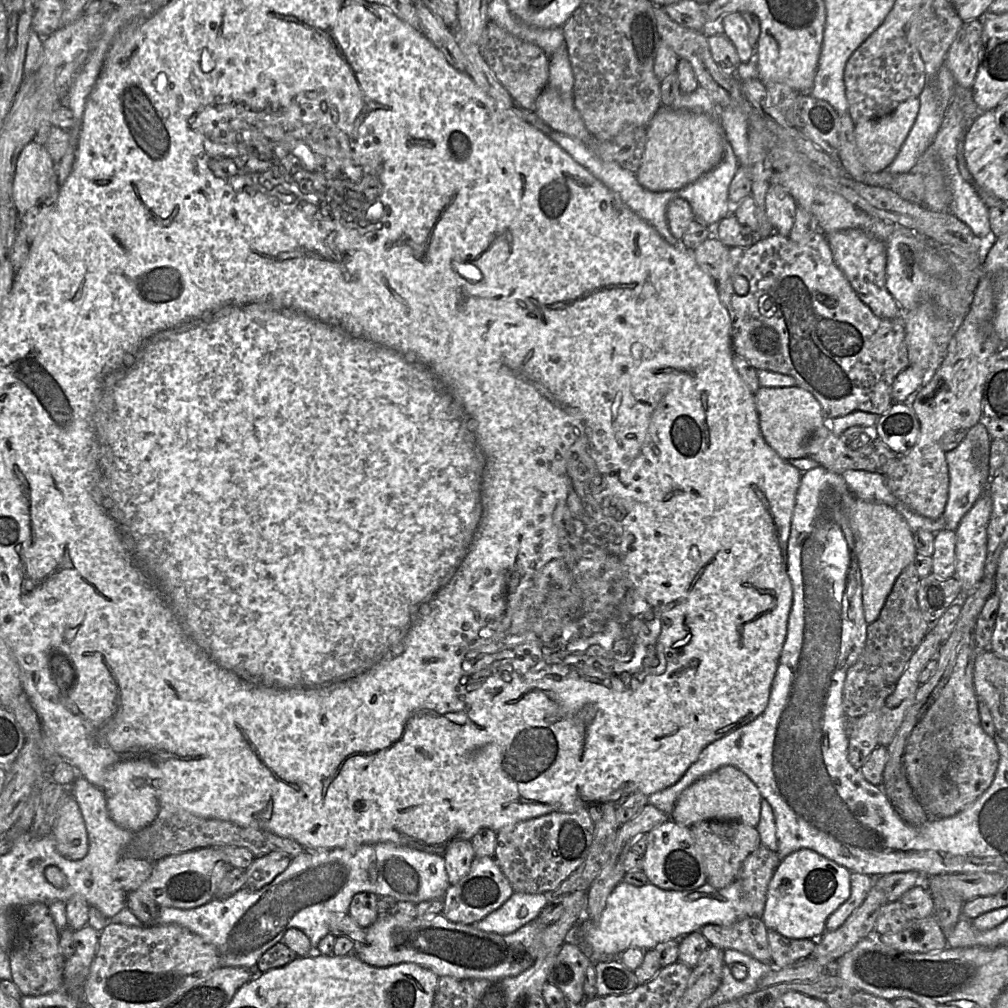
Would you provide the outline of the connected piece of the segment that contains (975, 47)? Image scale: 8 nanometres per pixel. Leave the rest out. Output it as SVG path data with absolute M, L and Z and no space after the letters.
M983 19L964 22L948 51L945 65L952 73L956 84L971 89L982 52Z

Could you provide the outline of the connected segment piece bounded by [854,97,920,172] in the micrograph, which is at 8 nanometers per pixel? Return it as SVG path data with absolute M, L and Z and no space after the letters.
M912 97L901 102L888 115L855 124L856 143L862 162L869 171L885 170L892 163L916 120L919 106L919 99Z

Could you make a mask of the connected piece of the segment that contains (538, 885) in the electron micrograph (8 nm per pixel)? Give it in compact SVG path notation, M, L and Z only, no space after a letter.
M585 810L552 812L496 831L494 859L515 892L545 894L555 890L586 859L594 822Z

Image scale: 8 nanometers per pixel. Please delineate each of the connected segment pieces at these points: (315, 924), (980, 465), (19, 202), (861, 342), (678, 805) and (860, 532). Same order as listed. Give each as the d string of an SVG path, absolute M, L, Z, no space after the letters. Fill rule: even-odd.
M391 843L367 844L355 850L339 848L304 850L290 861L281 874L260 890L251 891L243 887L227 899L212 899L205 905L191 909L162 907L159 908L157 918L151 923L142 922L129 908L124 907L109 921L142 928L154 925L180 925L213 945L219 954L222 967L242 967L255 970L263 953L282 941L284 934L290 928L303 931L309 938L311 947L317 950L319 941L329 934L331 915L348 914L351 900L357 893L369 892L378 897L391 897L396 902L409 901L417 905L427 900L443 899L449 886L445 861L439 854Z
M979 422L968 430L965 439L956 448L946 452L950 482L948 499L942 515L945 520L944 529L955 531L965 514L988 491L988 483L991 479L988 461L992 440L988 435L985 424ZM978 452L982 459L977 457Z
M31 141L20 152L13 180L13 200L18 215L29 210L48 190L55 165L45 148Z
M820 230L801 242L794 242L788 236L775 233L757 240L748 248L730 248L716 280L716 286L719 299L726 307L731 319L731 340L734 354L748 361L757 370L767 370L794 378L796 386L810 392L819 402L825 419L842 417L854 411L881 416L894 404L891 394L893 381L901 371L910 365L902 316L893 319L879 318L859 299L843 272L836 265L826 235ZM735 276L743 276L749 282L748 293L744 296L740 296L734 291L732 284Z
M723 766L684 789L674 805L670 819L690 827L703 821L735 821L757 827L761 794L750 778L733 766Z
M851 493L848 517L861 575L864 616L870 624L879 617L898 576L909 564L915 563L917 551L913 533L907 522L895 509L886 504L864 501Z

